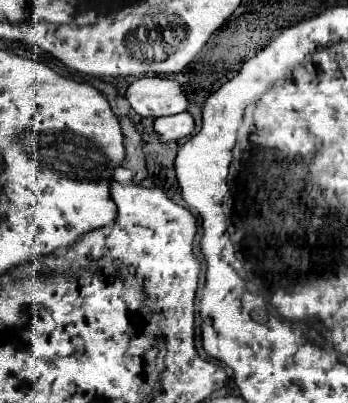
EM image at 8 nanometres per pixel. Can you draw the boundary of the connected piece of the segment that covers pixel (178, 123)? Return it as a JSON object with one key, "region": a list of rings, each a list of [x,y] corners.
{"region":[[[189,112],[157,118],[155,124],[153,124],[153,130],[155,130],[155,134],[157,134],[157,138],[161,142],[171,142],[171,140],[187,138],[187,136],[191,136],[193,128],[195,128],[195,122],[193,122]]]}

